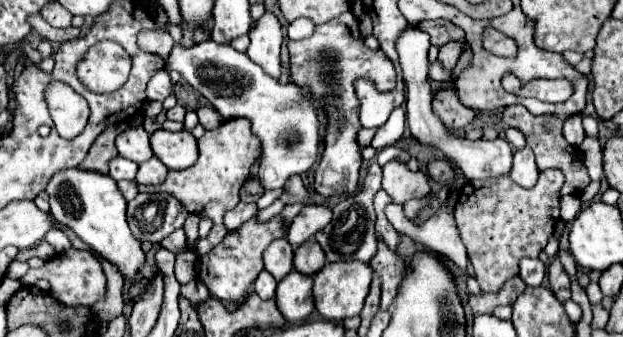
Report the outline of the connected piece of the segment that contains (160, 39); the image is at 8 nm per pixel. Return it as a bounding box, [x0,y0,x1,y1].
[140,32,172,62]

